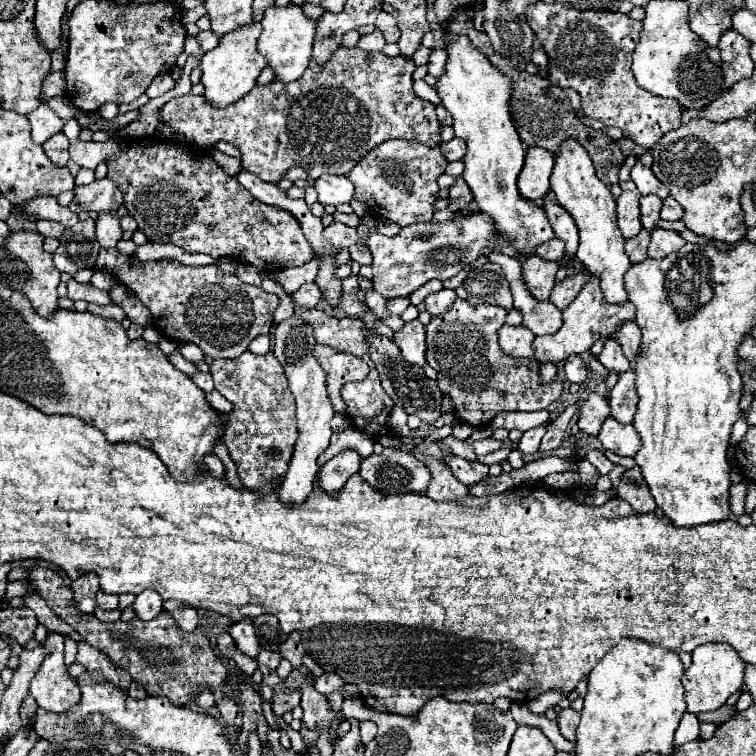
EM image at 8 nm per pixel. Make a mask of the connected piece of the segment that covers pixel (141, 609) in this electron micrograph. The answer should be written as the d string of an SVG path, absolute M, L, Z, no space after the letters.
M144 590L136 596L136 602L132 604L136 618L140 620L152 620L162 612L162 598L156 590Z

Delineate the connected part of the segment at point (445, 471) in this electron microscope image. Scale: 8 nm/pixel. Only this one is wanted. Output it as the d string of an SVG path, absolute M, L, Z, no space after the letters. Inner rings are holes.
M424 458L424 466L428 466L428 470L432 474L426 496L430 496L432 500L438 500L438 502L442 502L442 500L462 500L464 496L468 496L468 486L460 484L442 460Z

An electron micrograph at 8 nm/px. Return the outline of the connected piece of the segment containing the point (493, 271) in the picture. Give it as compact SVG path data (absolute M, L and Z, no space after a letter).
M484 264L480 268L470 270L468 278L460 288L456 288L458 298L480 306L494 304L506 310L512 310L512 292L508 288L508 280L504 280L502 268L498 264Z

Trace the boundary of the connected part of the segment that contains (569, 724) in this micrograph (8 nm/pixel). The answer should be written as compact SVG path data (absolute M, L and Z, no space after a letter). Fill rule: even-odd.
M566 708L566 710L560 710L558 712L558 726L560 726L560 732L566 740L574 742L576 738L576 728L578 728L578 720L580 720L580 712L572 710L572 708Z

